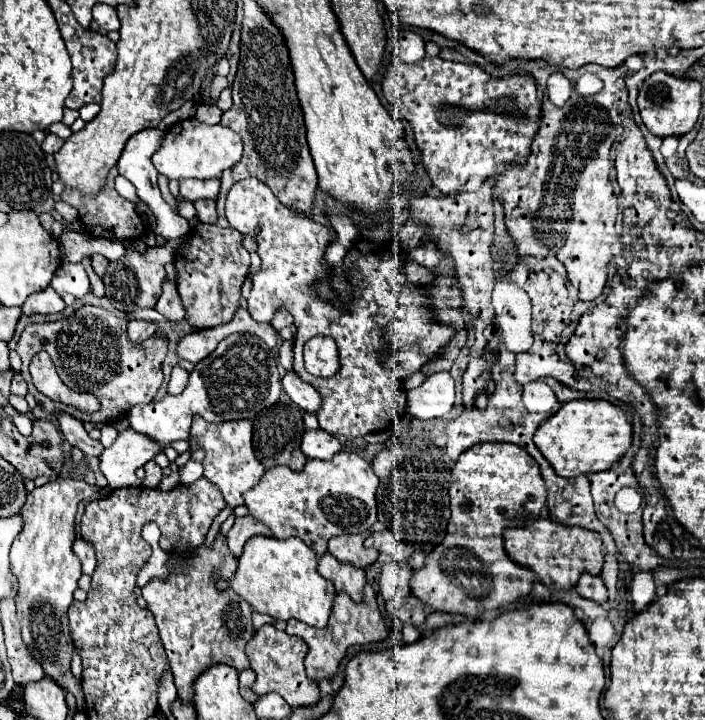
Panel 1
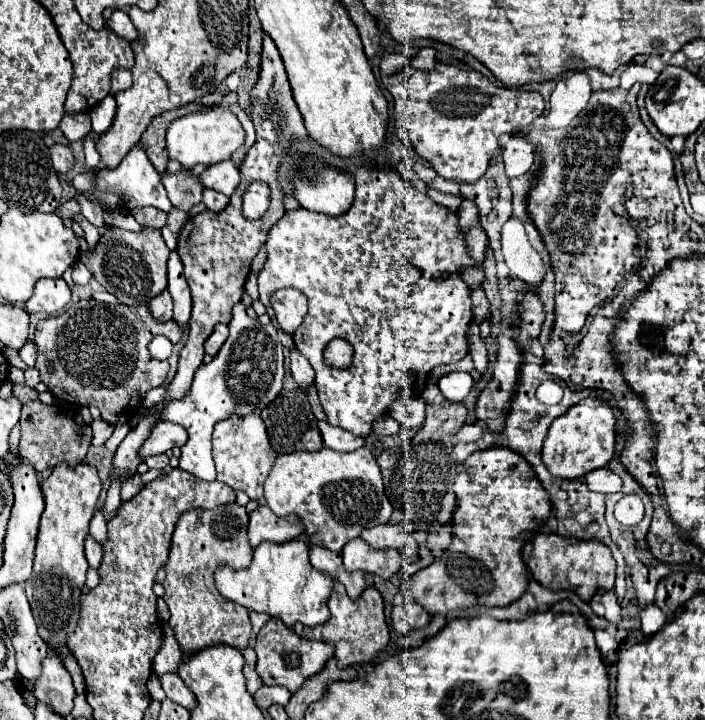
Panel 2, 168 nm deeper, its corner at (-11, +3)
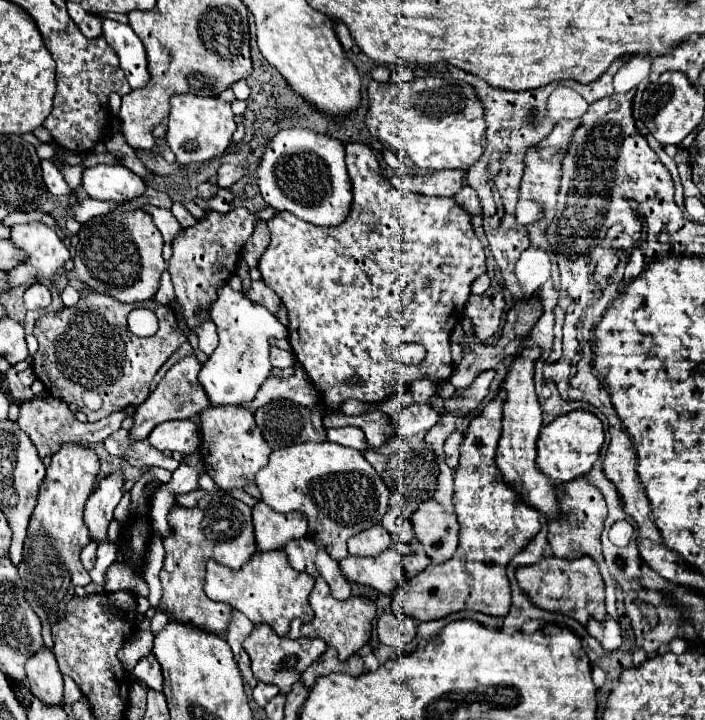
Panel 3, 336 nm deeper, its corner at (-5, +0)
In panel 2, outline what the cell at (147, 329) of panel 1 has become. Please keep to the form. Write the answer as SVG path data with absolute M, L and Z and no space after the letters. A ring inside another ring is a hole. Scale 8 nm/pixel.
M163 291L159 297L151 299L149 311L151 311L151 315L157 317L159 321L169 321L169 319L173 319L173 301L171 301L171 295L169 295L167 291Z

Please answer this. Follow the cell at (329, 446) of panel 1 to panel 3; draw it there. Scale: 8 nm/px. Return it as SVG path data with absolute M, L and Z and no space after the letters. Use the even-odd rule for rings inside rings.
M355 426L329 428L329 430L327 430L327 440L329 440L329 442L335 442L335 444L341 444L341 446L355 448L355 450L359 450L359 452L365 452L365 450L369 448L363 430L361 430L361 428L355 428Z

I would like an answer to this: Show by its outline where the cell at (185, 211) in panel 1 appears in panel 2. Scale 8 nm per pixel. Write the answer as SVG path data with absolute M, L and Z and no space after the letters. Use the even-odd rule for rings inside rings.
M181 169L179 175L163 173L163 185L167 189L169 201L181 211L189 211L193 205L201 201L203 185L197 177L189 177L187 169Z

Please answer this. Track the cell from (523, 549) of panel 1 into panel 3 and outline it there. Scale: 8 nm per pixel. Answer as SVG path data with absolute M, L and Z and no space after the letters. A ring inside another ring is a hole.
M589 556L577 560L561 560L561 558L543 558L535 566L517 568L519 588L527 594L527 598L541 610L561 612L569 618L575 618L579 624L587 624L589 618L603 622L607 618L605 612L605 584L601 580L597 562Z

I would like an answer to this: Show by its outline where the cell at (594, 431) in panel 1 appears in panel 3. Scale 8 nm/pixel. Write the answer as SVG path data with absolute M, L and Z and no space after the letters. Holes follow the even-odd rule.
M575 410L569 412L565 416L559 416L557 420L553 420L551 424L543 426L537 438L537 468L551 480L565 484L573 478L585 476L585 472L589 472L589 468L593 466L593 462L599 458L599 450L603 446L605 440L605 432L603 432L603 424L601 420L587 412L587 410Z

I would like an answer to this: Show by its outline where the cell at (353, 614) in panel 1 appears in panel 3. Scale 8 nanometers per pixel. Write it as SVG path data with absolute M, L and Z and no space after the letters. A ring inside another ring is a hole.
M315 576L315 588L311 590L309 596L309 604L315 612L311 622L305 622L299 626L299 620L291 622L291 632L289 638L297 638L299 636L307 636L307 638L323 638L329 646L333 646L339 654L339 660L347 660L349 656L353 656L355 652L359 652L371 638L371 620L375 618L375 602L369 598L359 598L359 596L351 596L345 602L343 600L335 600L329 592L327 582L323 580L323 576Z

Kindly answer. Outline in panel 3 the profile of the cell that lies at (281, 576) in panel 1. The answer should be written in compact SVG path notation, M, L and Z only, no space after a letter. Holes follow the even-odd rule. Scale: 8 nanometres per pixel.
M273 550L259 552L237 572L217 564L215 560L209 560L203 590L211 600L225 602L231 608L245 614L253 624L269 624L279 636L287 636L293 618L301 618L303 622L313 620L313 610L307 600L313 584L313 576L291 568L283 550Z

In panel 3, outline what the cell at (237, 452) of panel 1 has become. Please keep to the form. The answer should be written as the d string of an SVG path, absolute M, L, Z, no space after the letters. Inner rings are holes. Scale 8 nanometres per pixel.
M217 406L207 408L199 414L201 428L201 462L205 464L207 474L221 490L245 488L247 484L255 484L255 474L267 464L271 454L269 444L265 444L261 430L253 420L253 412L241 406Z

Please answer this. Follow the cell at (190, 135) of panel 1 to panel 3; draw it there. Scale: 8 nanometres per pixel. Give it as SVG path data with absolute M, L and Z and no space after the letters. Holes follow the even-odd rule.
M189 94L171 96L171 114L167 120L167 142L179 164L201 164L221 156L235 132L235 114L231 104L221 98L203 98Z

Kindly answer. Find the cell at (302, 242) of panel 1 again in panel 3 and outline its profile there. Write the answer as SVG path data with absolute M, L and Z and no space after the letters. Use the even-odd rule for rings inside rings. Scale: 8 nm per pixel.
M347 144L347 170L349 170L349 178L351 178L351 190L353 190L353 204L351 204L351 212L347 214L345 222L341 222L339 226L333 228L323 228L323 226L313 226L309 222L301 222L295 214L291 212L279 212L275 214L267 226L271 232L271 244L267 246L267 250L263 252L263 256L259 258L259 272L263 276L263 282L273 288L281 302L287 306L289 310L289 342L293 346L293 354L297 356L299 364L305 368L307 376L313 380L315 388L321 392L321 400L325 404L325 410L337 410L337 406L349 398L361 400L361 402L381 402L385 398L389 398L395 392L403 392L409 390L409 386L413 384L413 380L417 378L427 378L431 382L445 382L451 378L453 374L453 360L451 360L451 346L449 346L449 334L451 328L459 322L465 302L471 294L471 282L485 272L485 250L481 240L475 236L473 232L473 224L471 224L471 216L453 200L453 198L431 198L431 196L423 196L423 194L415 194L415 192L407 192L401 190L397 186L393 186L387 178L383 178L379 174L379 166L375 162L375 154L369 148L363 148L365 144ZM405 342L417 342L421 344L427 354L425 360L419 366L409 366L409 364L401 364L397 360L393 360L391 352ZM349 378L361 378L363 384L359 386L349 386L347 380Z

